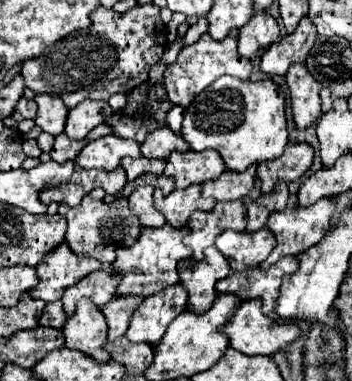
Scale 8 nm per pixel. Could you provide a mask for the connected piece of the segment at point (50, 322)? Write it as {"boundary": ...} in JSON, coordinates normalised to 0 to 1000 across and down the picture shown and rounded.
{"boundary":[[[176,790],[136,795],[136,801],[125,806],[119,832],[114,832],[114,853],[119,853],[119,858],[170,864],[182,848],[188,848],[188,822],[182,822],[182,811],[176,811]]]}

